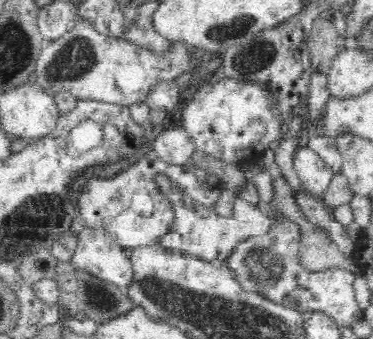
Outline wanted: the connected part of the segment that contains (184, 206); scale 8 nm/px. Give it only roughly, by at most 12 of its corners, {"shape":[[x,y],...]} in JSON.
{"shape":[[167,173],[152,182],[170,203],[165,249],[223,260],[274,223],[241,197],[233,217],[197,205]]}

